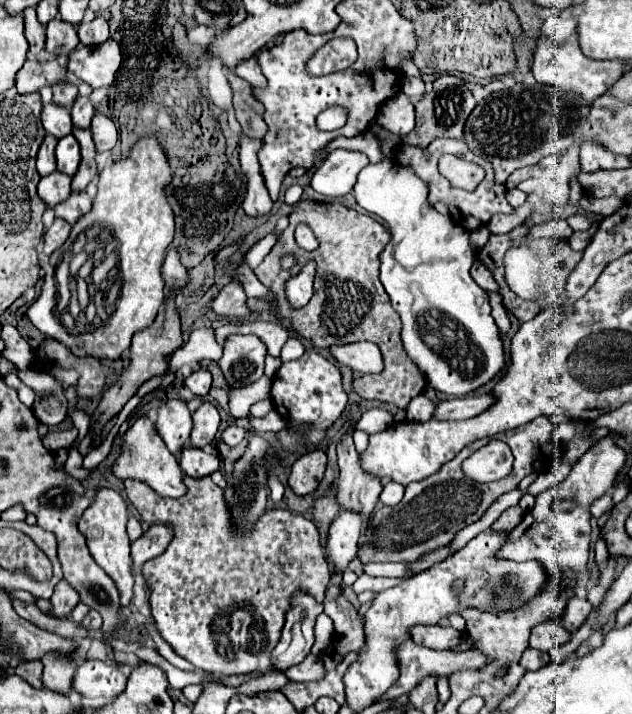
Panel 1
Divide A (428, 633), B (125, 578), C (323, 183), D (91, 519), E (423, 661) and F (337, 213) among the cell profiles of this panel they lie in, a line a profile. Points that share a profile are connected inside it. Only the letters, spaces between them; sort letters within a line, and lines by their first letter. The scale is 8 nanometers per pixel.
A
B D
C
E
F

